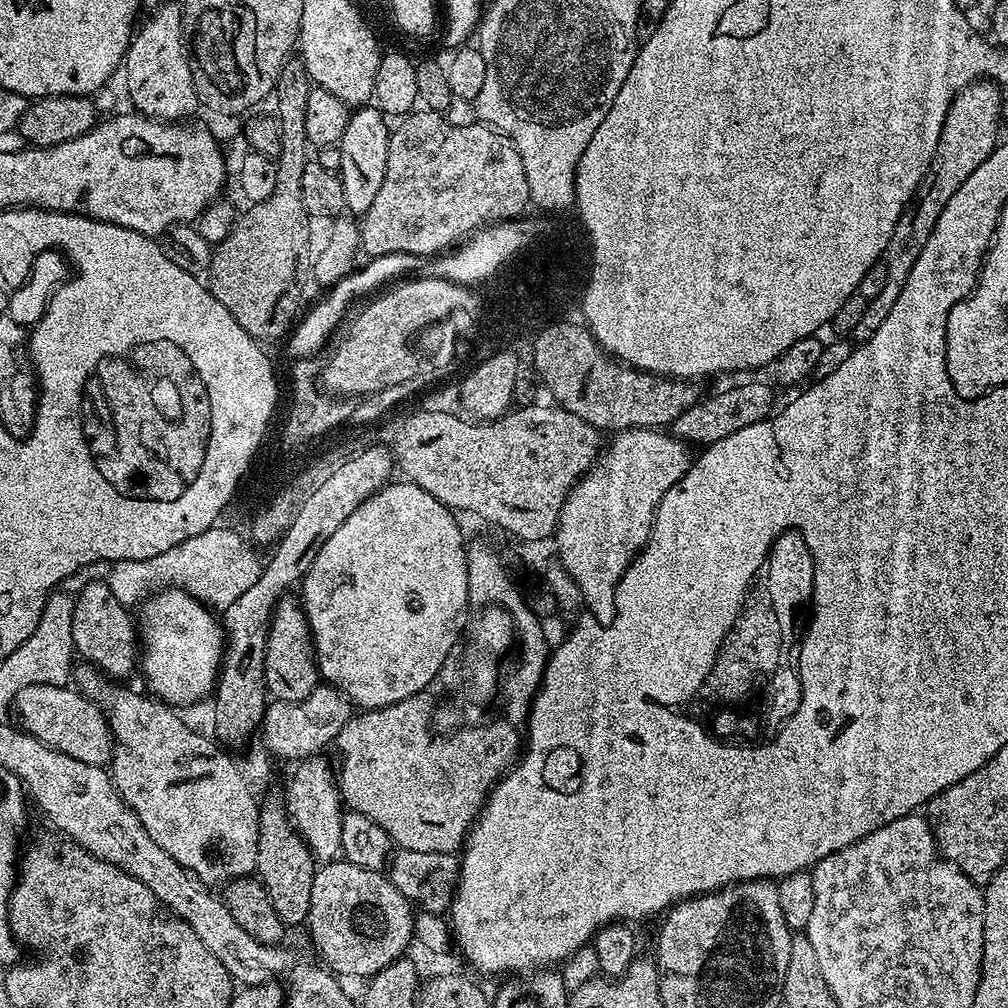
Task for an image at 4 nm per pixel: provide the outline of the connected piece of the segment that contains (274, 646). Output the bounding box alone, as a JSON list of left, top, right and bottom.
[264,594,321,702]

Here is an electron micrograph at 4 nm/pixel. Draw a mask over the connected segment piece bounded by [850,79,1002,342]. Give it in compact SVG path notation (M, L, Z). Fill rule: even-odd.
M975 80L973 84L966 85L959 92L954 98L954 102L950 102L950 110L946 114L942 134L938 138L938 146L934 150L934 158L930 162L922 182L916 187L916 193L912 195L911 202L902 210L902 218L898 218L898 222L894 226L894 234L890 234L890 242L884 251L882 262L886 266L886 286L882 286L882 294L878 294L878 298L868 301L866 314L862 314L862 322L858 322L858 326L854 326L854 330L850 334L853 341L863 342L870 338L870 334L878 334L878 326L882 326L886 314L890 314L890 309L894 307L894 302L898 302L898 294L902 294L902 286L906 286L906 278L910 278L910 270L914 270L914 262L918 262L918 254L922 254L922 246L926 246L930 234L934 234L934 226L937 224L942 210L946 210L946 202L950 202L950 198L954 198L958 186L962 186L962 182L966 182L966 178L970 178L970 174L974 174L974 170L978 170L978 166L982 166L982 162L986 162L986 158L990 158L990 154L997 144L1001 143L1000 92L1002 92L1001 85L991 80Z

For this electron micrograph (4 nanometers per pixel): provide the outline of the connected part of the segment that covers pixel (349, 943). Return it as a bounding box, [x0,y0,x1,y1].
[307,858,414,978]

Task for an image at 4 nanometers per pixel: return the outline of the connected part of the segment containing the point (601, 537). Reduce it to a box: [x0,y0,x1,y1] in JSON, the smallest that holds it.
[554,428,694,624]

